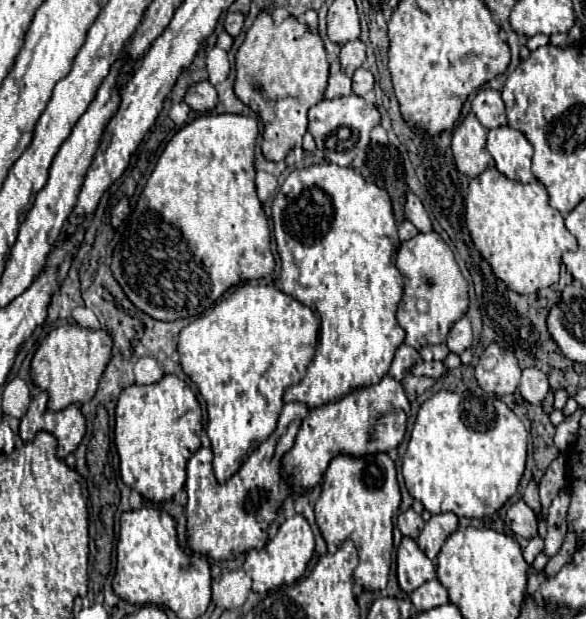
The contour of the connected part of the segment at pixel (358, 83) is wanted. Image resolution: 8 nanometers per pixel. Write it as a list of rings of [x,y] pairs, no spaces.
[[[360,67],[360,69],[356,69],[356,73],[354,73],[354,77],[352,77],[352,93],[356,93],[356,95],[366,95],[370,89],[374,87],[374,77],[372,77],[372,73],[366,69],[366,67]]]

